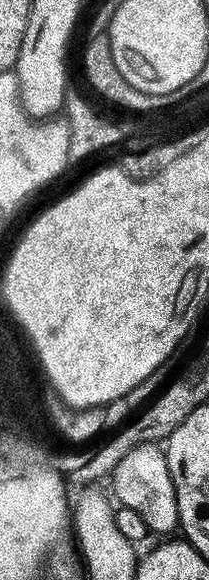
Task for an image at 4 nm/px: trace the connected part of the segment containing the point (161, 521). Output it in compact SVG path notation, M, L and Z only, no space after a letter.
M145 443L136 445L136 449L128 449L128 453L124 453L124 457L120 457L114 466L112 482L113 498L121 506L135 510L150 533L162 535L158 537L170 537L179 530L176 489L172 485L172 473L168 473L165 450L159 444Z

